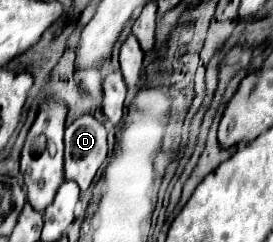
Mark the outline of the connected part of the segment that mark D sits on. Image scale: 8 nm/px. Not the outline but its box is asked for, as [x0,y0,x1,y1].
[65,115,107,191]

